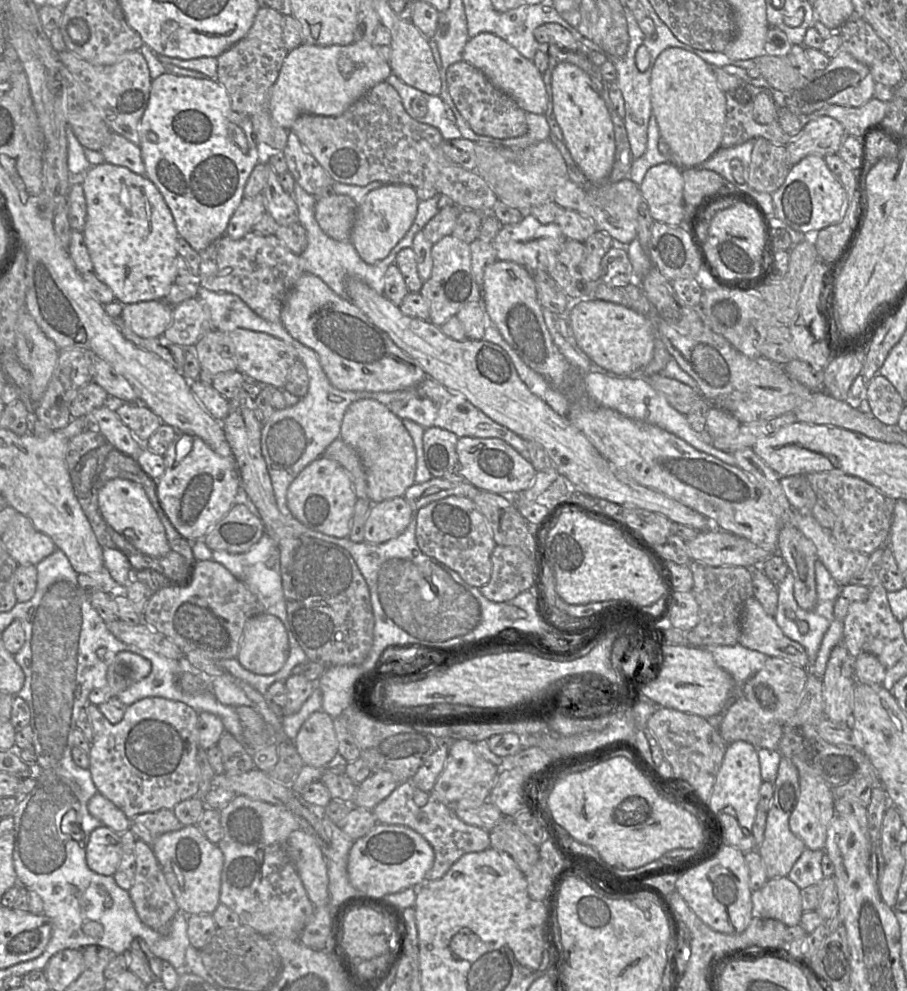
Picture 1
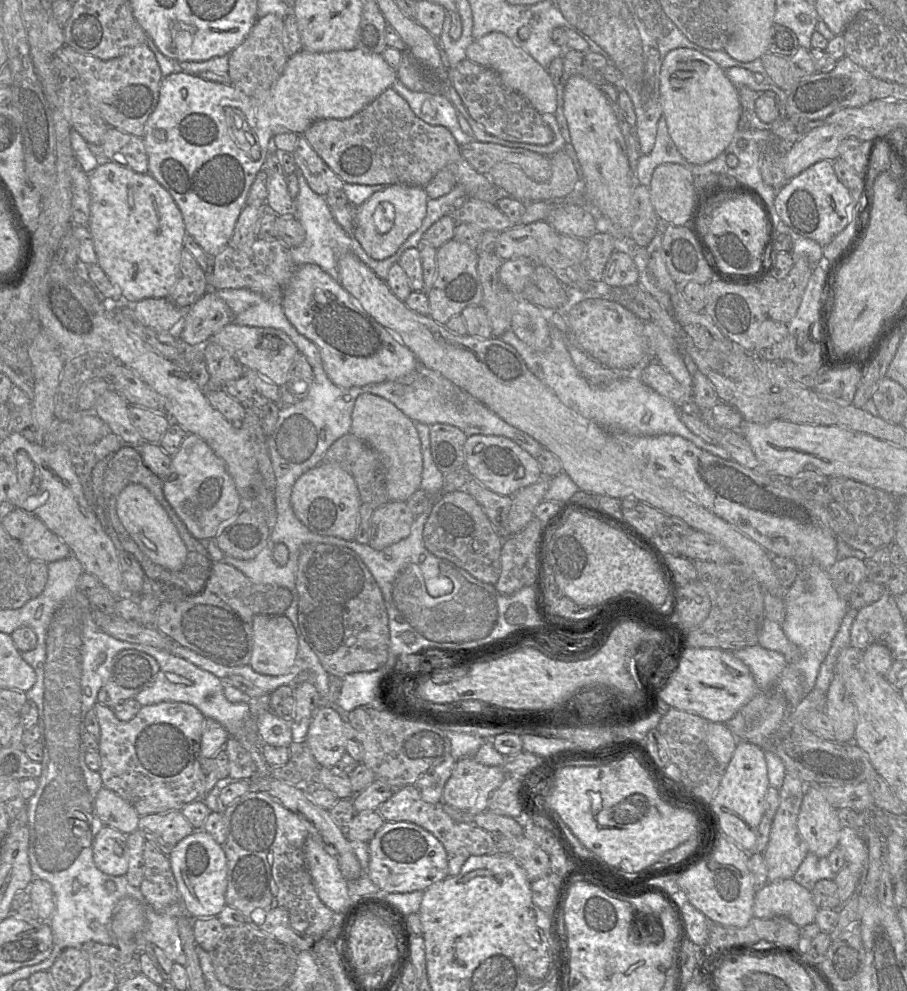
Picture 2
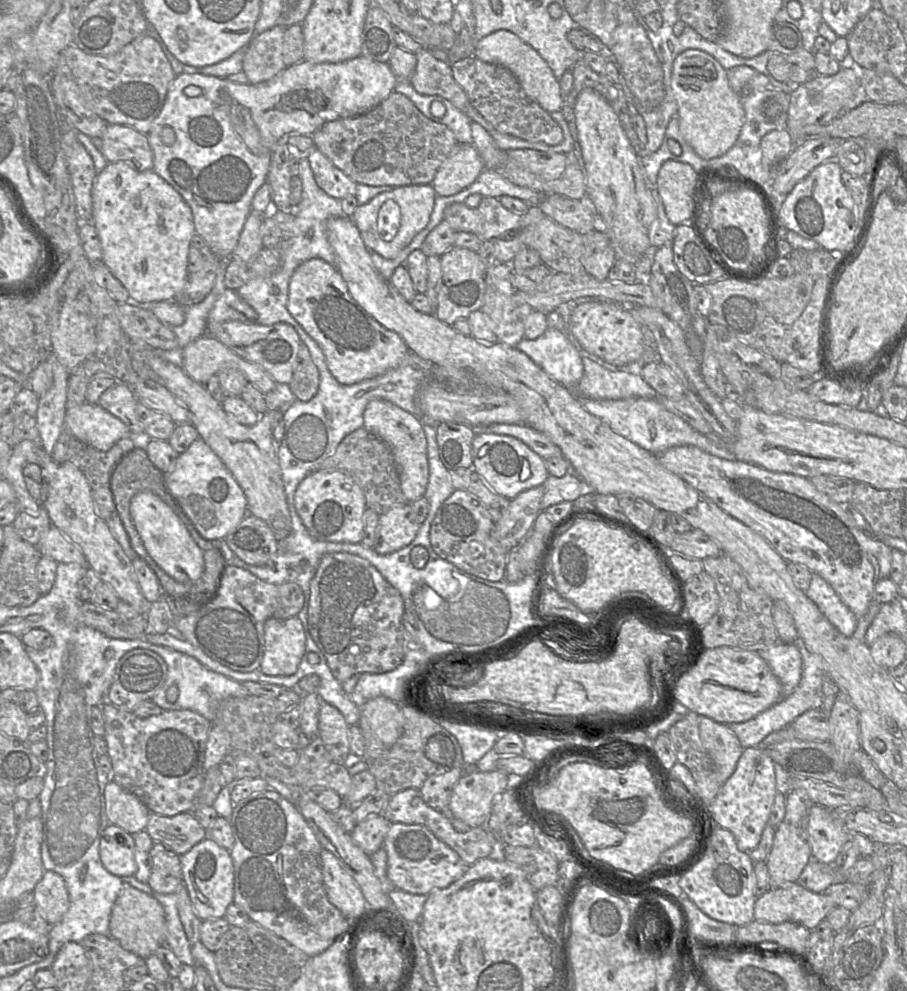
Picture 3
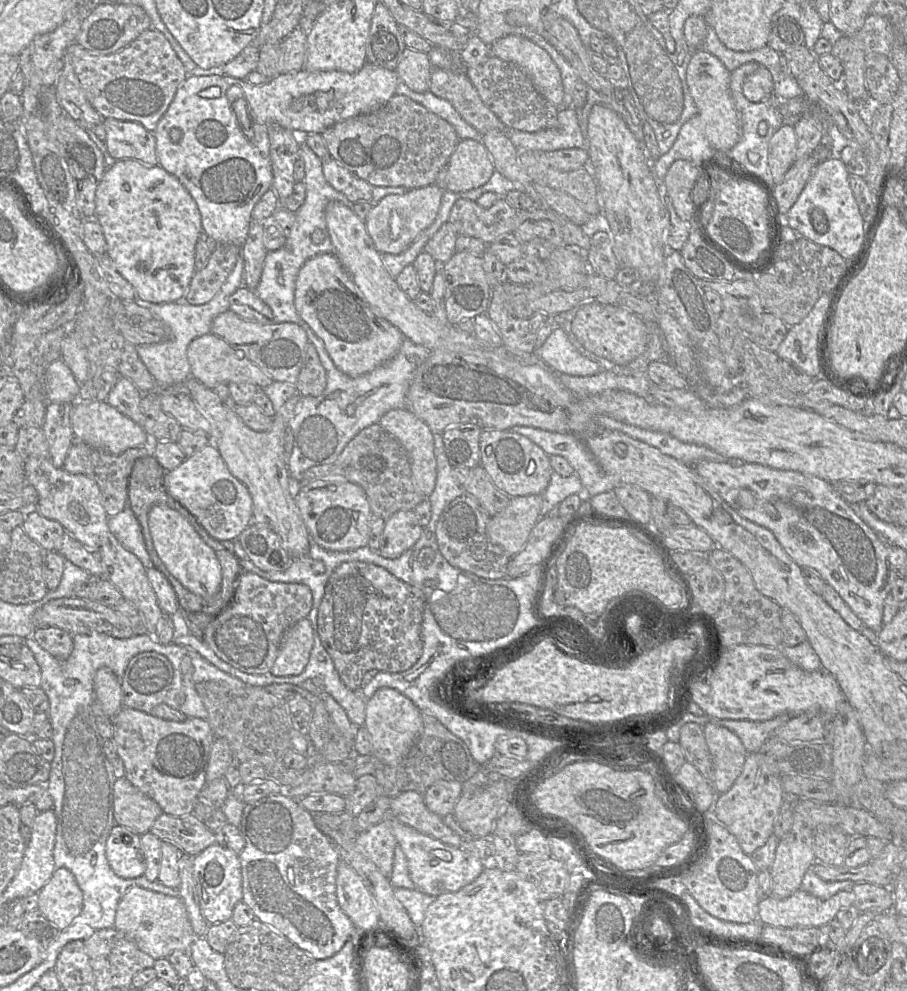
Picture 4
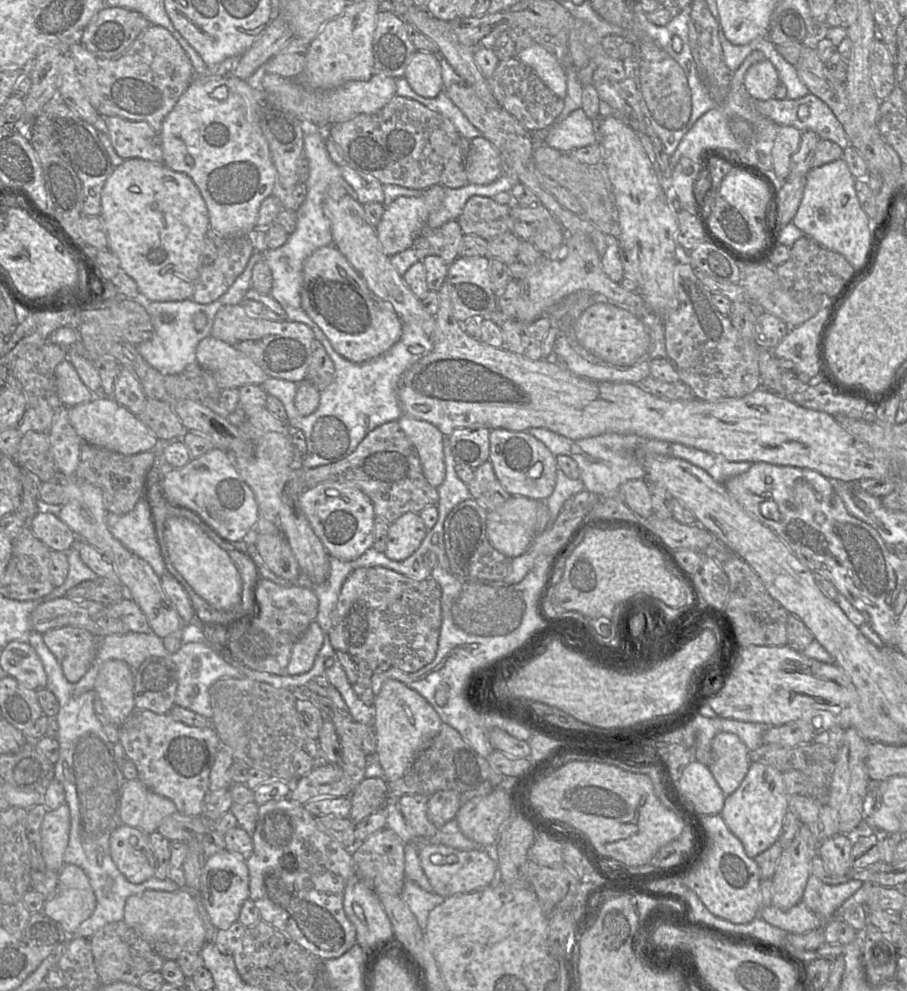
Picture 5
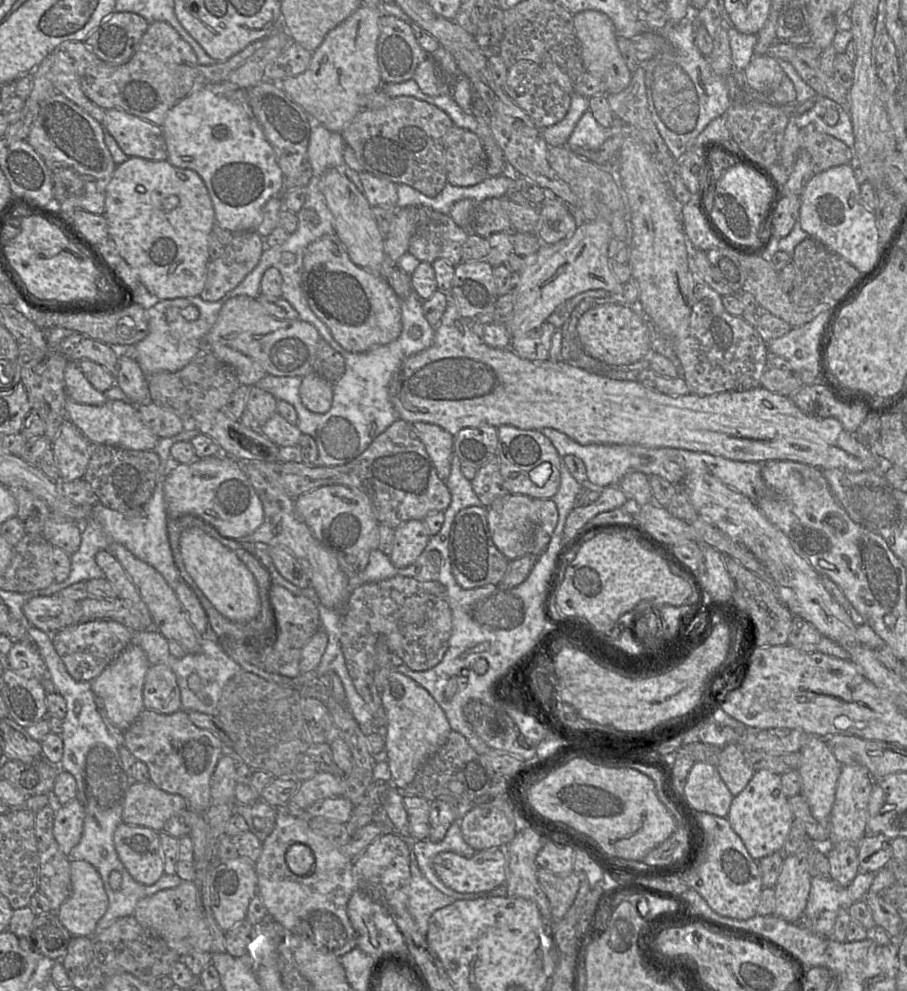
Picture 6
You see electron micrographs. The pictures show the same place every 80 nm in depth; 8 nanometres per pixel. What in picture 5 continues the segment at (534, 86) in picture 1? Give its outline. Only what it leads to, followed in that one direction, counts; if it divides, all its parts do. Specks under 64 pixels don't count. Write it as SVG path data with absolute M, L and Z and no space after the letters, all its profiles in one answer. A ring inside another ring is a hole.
M534 44L521 50L516 58L530 67L541 81L558 97L566 96L565 69L541 45Z

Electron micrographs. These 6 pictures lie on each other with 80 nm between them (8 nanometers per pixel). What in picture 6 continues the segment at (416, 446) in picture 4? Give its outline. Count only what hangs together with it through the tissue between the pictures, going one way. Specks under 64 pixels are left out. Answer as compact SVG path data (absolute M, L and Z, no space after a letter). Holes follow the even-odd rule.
M415 422L412 424L419 439L434 463L439 478L445 481L451 471L451 456L454 449L454 435L436 424Z

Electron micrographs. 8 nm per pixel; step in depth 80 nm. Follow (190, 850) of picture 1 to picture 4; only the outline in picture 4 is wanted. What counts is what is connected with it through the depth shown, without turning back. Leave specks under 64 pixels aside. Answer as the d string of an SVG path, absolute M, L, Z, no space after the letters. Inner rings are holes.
M215 843L193 859L194 893L203 918L211 925L231 920L235 905L242 900L242 874L238 854Z

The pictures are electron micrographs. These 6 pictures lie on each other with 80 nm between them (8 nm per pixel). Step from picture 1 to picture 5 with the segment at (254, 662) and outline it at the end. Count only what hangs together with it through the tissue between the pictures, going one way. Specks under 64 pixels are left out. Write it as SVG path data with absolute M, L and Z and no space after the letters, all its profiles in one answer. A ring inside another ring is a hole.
M312 622L303 636L294 644L284 675L308 672L324 642L324 633L317 622Z

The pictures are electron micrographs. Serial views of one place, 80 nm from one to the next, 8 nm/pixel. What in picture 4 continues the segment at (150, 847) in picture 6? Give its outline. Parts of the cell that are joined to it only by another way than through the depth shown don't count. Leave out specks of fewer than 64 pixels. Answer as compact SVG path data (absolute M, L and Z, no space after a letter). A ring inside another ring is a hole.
M115 825L106 841L106 858L114 873L124 879L144 876L145 859L140 835Z

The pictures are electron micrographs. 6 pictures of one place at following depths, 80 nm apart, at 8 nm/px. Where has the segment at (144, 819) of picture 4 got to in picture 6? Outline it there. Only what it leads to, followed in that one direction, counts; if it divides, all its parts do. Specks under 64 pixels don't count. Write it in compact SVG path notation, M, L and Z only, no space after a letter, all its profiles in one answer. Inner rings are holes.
M131 782L125 793L122 823L161 832L164 824L184 809L187 804L182 796L167 793L151 782Z

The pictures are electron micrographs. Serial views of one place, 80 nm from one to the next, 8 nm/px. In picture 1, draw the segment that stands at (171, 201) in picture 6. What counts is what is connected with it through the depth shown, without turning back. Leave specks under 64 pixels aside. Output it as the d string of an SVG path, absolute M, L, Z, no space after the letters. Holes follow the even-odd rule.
M107 162L91 166L85 173L85 177L81 185L83 187L87 209L85 226L82 233L93 264L93 272L95 275L112 290L115 300L122 305L128 305L140 301L164 300L174 283L177 273L177 239L179 235L171 211L166 205L159 190L145 175L137 175L126 167L116 166Z

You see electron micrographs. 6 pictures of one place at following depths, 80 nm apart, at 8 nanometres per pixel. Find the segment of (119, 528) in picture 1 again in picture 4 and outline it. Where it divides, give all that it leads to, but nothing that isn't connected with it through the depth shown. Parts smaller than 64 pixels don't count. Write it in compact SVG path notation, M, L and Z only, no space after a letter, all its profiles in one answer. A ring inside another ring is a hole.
M155 505L148 513L148 526L154 548L173 577L189 591L203 597L212 597L220 591L222 570L216 553L185 517L169 507Z

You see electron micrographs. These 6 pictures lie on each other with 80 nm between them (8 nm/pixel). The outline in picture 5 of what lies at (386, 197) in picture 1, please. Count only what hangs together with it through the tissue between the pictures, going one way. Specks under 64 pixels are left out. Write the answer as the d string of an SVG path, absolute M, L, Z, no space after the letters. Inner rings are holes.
M437 184L425 189L420 196L400 196L385 207L383 216L375 226L375 230L381 248L388 257L412 247L413 242L426 226L430 214L441 205L443 194L443 185Z

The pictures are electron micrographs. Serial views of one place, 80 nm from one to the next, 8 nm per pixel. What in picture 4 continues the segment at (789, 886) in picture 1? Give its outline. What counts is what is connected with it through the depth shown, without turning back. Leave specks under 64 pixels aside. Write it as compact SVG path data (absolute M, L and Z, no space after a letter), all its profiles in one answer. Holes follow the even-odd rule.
M797 890L783 899L770 895L759 901L758 920L775 927L817 927L835 919L837 912L855 900L851 890L844 890L822 900L810 893Z

